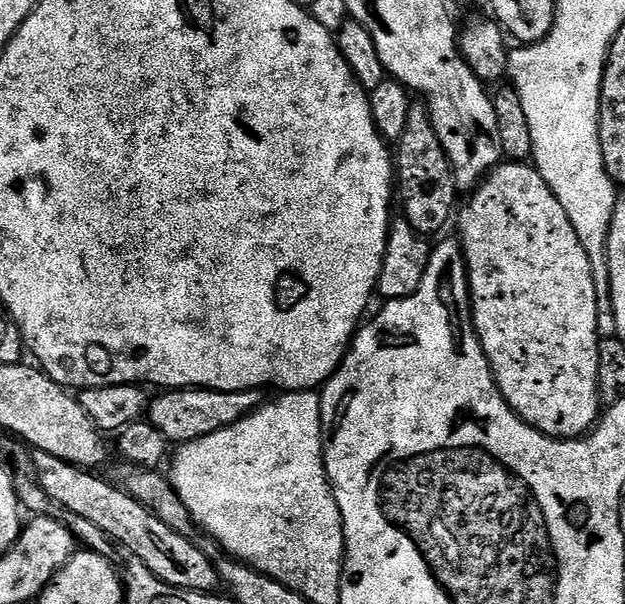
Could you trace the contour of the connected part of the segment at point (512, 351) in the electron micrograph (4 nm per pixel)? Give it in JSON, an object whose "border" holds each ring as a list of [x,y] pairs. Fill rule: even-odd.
{"border":[[[506,161],[494,168],[480,186],[469,196],[470,204],[461,211],[456,219],[457,234],[463,251],[466,253],[466,271],[470,275],[470,301],[474,317],[474,328],[482,343],[484,353],[490,362],[490,372],[498,382],[503,397],[510,408],[530,427],[537,427],[553,439],[576,439],[591,430],[600,419],[600,396],[598,394],[598,310],[596,309],[596,285],[592,277],[592,265],[588,261],[588,253],[584,245],[580,245],[580,237],[576,237],[576,229],[572,229],[572,221],[568,221],[568,213],[564,213],[564,205],[556,201],[552,189],[544,181],[537,167],[526,161]]]}

